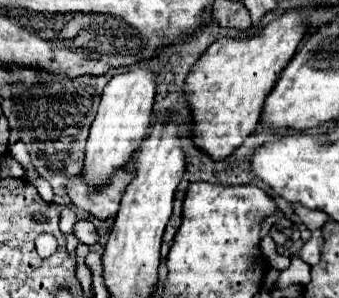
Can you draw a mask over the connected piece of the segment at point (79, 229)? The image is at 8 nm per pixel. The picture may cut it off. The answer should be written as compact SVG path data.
M78 221L76 229L74 229L74 235L78 237L80 243L86 243L86 245L96 245L98 239L100 239L94 223L90 223L90 221Z

